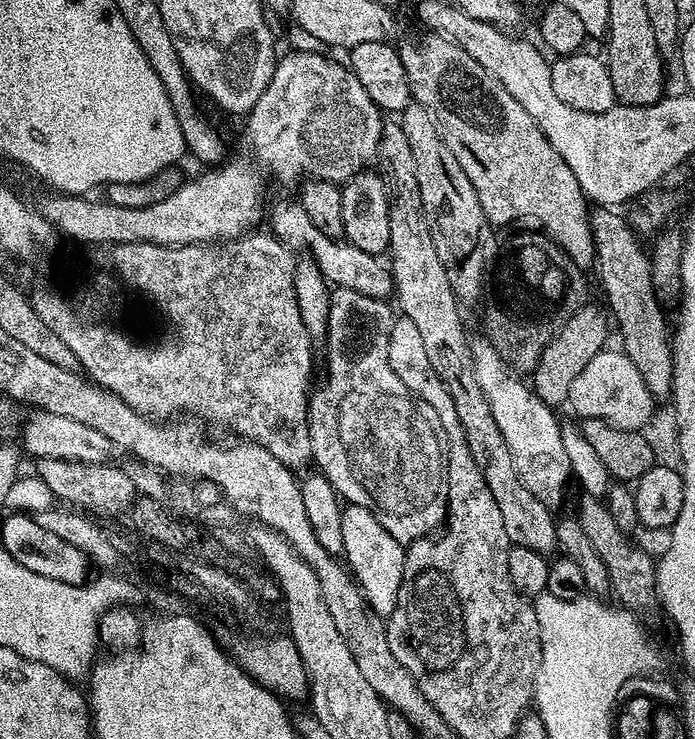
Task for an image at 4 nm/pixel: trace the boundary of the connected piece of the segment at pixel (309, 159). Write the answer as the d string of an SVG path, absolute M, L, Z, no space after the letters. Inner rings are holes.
M288 52L285 56L283 53L276 61L276 69L266 90L262 90L262 98L258 98L247 112L248 129L244 136L248 139L248 148L256 155L257 162L269 168L278 179L299 181L304 177L330 180L340 186L376 160L385 119L352 69L340 64L316 52Z

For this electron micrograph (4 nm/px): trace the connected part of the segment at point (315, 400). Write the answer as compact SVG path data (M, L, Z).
M331 289L328 333L322 341L328 373L324 385L309 395L308 433L312 460L320 467L319 475L326 477L341 501L375 512L384 529L407 546L423 541L427 532L435 533L445 523L448 514L446 445L442 422L438 422L434 406L426 406L426 402L413 396L402 378L390 370L388 335L394 319L391 307L387 299L367 297L357 290Z

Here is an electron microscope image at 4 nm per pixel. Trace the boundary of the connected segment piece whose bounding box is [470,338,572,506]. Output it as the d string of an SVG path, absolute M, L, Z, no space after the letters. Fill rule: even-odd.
M473 339L472 369L476 375L478 386L490 406L490 414L494 414L494 422L498 422L498 430L502 430L502 438L506 438L506 446L510 446L510 458L514 458L516 473L521 482L543 504L555 506L564 500L564 491L572 480L570 458L566 458L566 450L562 447L561 423L556 420L553 409L548 407L542 398L538 398L527 383L524 384L519 375L513 372L496 350L486 339Z

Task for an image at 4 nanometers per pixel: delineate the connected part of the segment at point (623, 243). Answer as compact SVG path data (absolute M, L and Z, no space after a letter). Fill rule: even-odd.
M596 206L588 217L596 247L594 273L600 279L600 286L608 299L606 308L614 321L615 331L616 328L620 331L624 355L630 358L630 362L634 362L638 374L642 374L642 382L646 382L646 390L650 390L653 401L667 401L672 395L674 344L660 310L662 302L657 299L652 285L652 261L649 253L640 249L641 237L633 232L627 219L616 212L619 211L608 206Z

